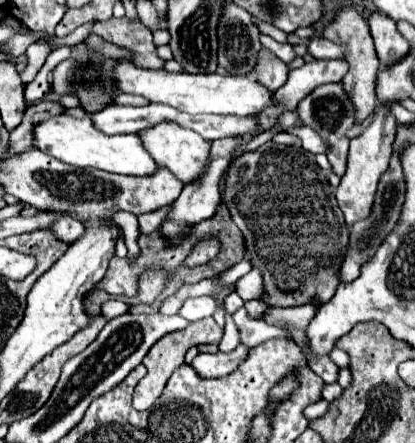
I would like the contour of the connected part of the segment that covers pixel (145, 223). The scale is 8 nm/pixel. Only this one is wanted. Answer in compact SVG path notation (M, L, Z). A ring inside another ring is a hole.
M161 206L161 210L157 210L157 212L141 214L139 216L139 230L143 230L145 234L151 232L151 230L155 230L165 220L165 216L169 214L169 210L171 210L171 206Z

